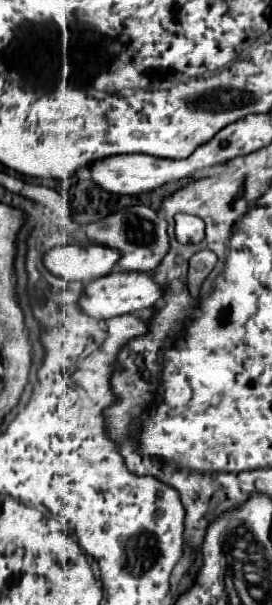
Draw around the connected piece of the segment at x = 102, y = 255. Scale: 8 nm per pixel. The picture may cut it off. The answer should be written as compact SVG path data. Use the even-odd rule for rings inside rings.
M61 245L45 253L45 269L65 281L93 281L115 269L119 251L101 245Z

